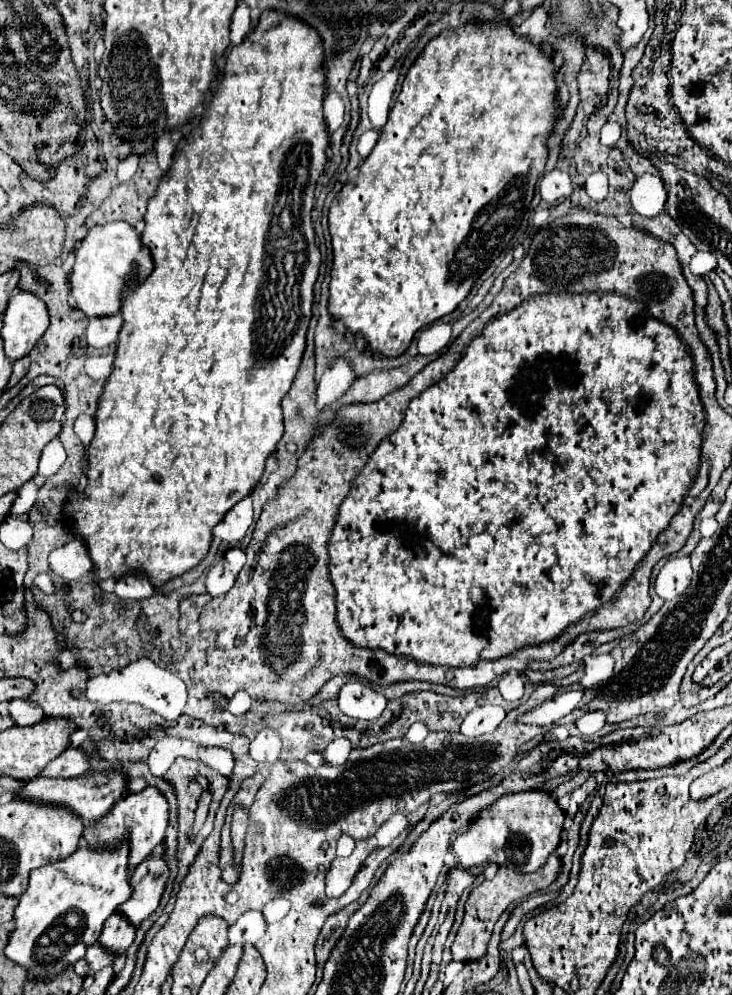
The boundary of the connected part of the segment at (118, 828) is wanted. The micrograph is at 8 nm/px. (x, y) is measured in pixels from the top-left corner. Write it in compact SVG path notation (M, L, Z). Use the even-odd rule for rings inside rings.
M149 786L137 794L129 794L127 798L123 796L103 818L99 818L97 824L85 826L83 840L89 848L111 848L125 838L129 844L129 866L135 868L147 856L153 854L157 844L163 842L165 828L167 828L167 800L159 794L159 790Z

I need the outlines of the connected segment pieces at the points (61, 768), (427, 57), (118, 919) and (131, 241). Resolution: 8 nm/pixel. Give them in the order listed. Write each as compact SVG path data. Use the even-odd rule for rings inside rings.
M67 748L41 774L49 776L49 778L55 778L55 776L75 778L75 776L85 774L85 772L89 772L89 760L83 754L83 750L79 750L79 748Z
M469 22L457 30L443 32L437 38L429 40L425 50L409 68L401 92L397 96L395 106L389 112L389 120L379 134L379 140L371 154L359 166L359 174L353 182L345 184L337 194L329 208L329 234L333 244L333 266L331 266L331 282L329 282L329 304L327 310L333 320L341 320L345 330L361 334L367 342L367 348L373 354L381 354L385 358L401 356L417 330L433 324L435 320L451 314L459 302L469 294L475 280L489 268L491 260L497 258L511 242L517 232L531 200L535 194L535 184L539 174L545 168L547 148L545 140L553 130L559 112L555 110L557 100L557 82L553 74L553 60L543 54L543 46L533 46L527 38L515 36L513 28L507 24L475 24Z
M113 914L111 918L107 918L97 942L107 952L111 952L115 956L123 956L127 952L127 948L131 946L133 938L135 938L135 928L127 926L127 922L123 922L121 914Z
M111 222L89 228L87 236L75 250L75 264L69 276L69 294L75 298L77 308L87 316L115 316L119 312L119 294L127 280L133 276L145 278L151 274L149 250L141 244L139 234L127 222ZM137 264L137 268L133 268Z

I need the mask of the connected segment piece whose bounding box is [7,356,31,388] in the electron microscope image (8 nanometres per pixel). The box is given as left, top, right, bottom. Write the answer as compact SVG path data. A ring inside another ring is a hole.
M25 356L25 358L21 358L21 360L17 360L15 364L13 364L13 374L11 374L11 378L9 378L9 382L7 382L7 388L13 388L25 374L27 374L27 370L29 370L29 366L31 366L31 360L29 360L29 356Z

